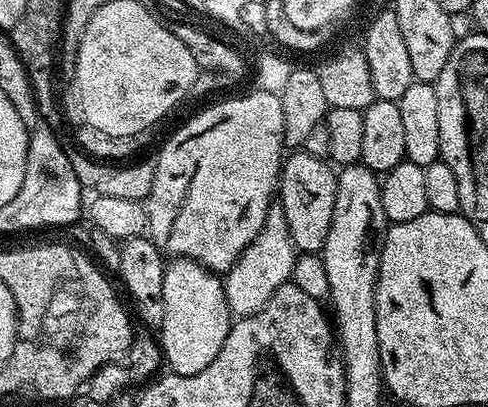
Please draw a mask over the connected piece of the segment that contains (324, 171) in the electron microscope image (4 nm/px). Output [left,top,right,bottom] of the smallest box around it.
[277,149,338,252]

